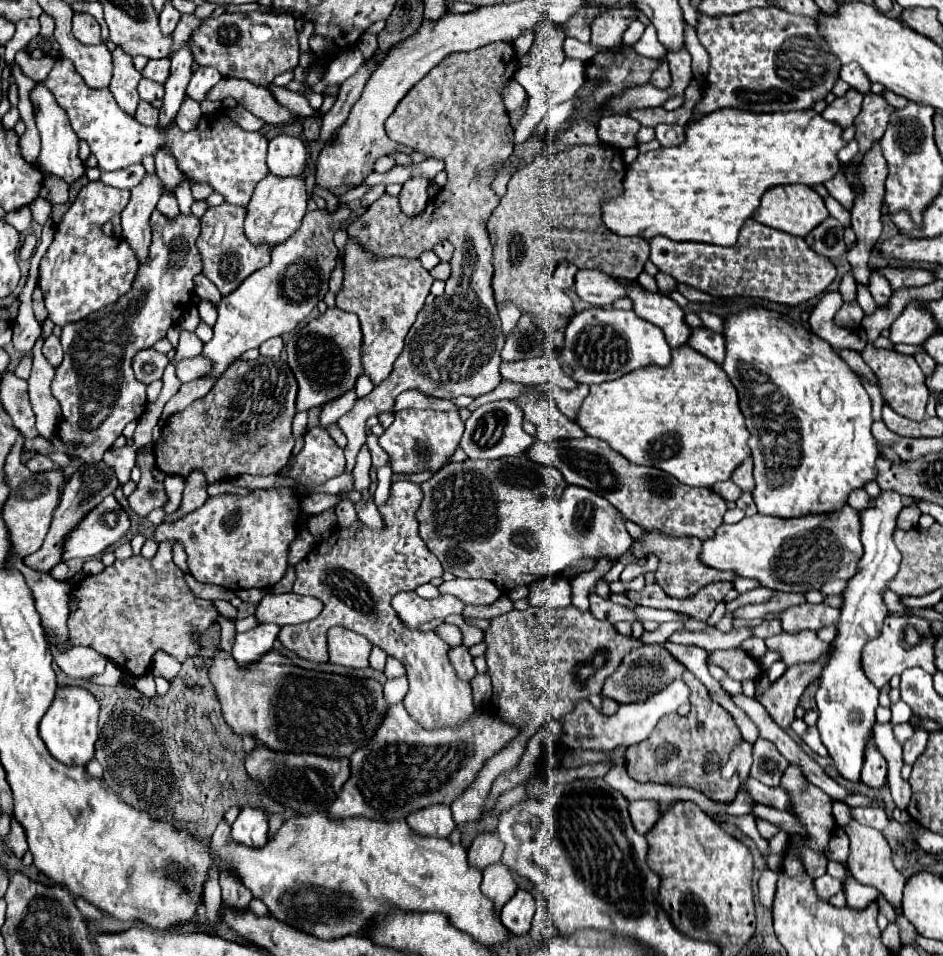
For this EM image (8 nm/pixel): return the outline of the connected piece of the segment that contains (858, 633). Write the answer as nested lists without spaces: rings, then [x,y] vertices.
[[[882,491],[882,495],[874,499],[874,503],[876,507],[860,513],[862,517],[860,541],[864,545],[864,557],[860,561],[860,571],[848,581],[848,589],[842,593],[844,605],[840,621],[836,625],[836,637],[832,641],[834,651],[828,659],[828,665],[822,671],[816,703],[820,713],[818,715],[820,739],[828,749],[828,755],[832,757],[836,771],[846,781],[860,783],[860,769],[862,769],[862,781],[872,789],[882,789],[886,785],[886,761],[878,753],[874,739],[870,739],[872,727],[876,723],[878,689],[866,679],[860,667],[860,653],[870,639],[878,637],[878,631],[882,629],[882,623],[888,615],[888,607],[882,601],[882,591],[888,587],[888,583],[896,577],[900,569],[902,555],[896,549],[892,535],[896,529],[896,517],[904,509],[904,505],[902,497],[894,491]]]

